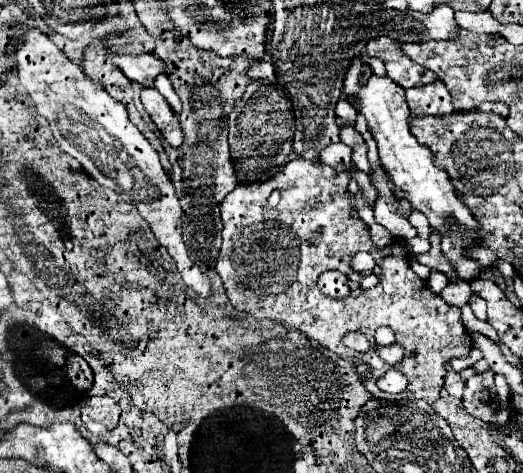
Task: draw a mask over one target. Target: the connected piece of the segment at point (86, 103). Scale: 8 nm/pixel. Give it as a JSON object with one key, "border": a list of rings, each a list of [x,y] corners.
{"border":[[[36,29],[28,31],[16,45],[16,61],[20,83],[26,85],[38,113],[50,123],[58,147],[78,159],[84,171],[100,185],[120,193],[126,203],[134,203],[140,215],[150,223],[158,243],[166,247],[176,261],[184,283],[202,297],[210,297],[210,279],[188,259],[188,251],[182,241],[182,209],[172,181],[160,165],[158,153],[128,119],[126,107],[112,99],[100,83],[94,83],[44,33]]]}

